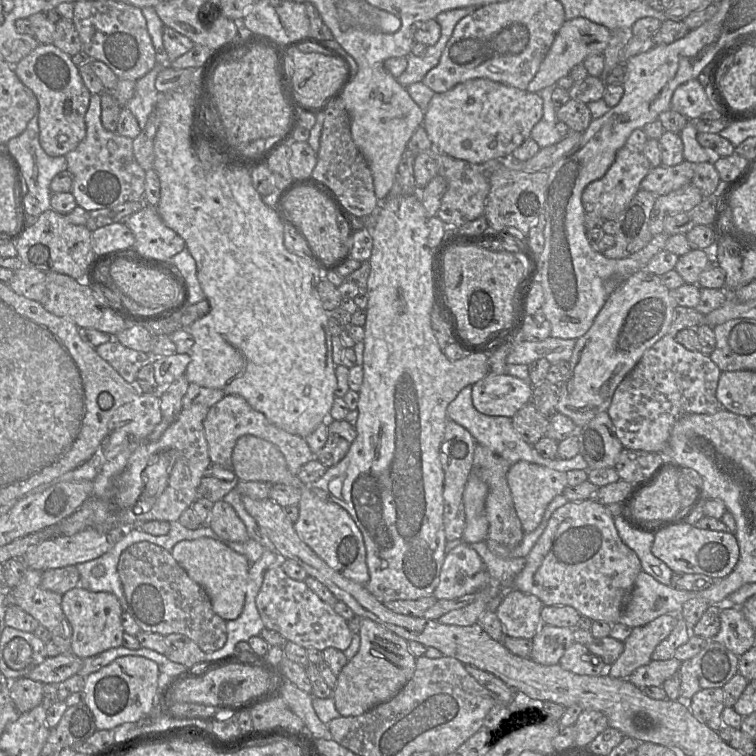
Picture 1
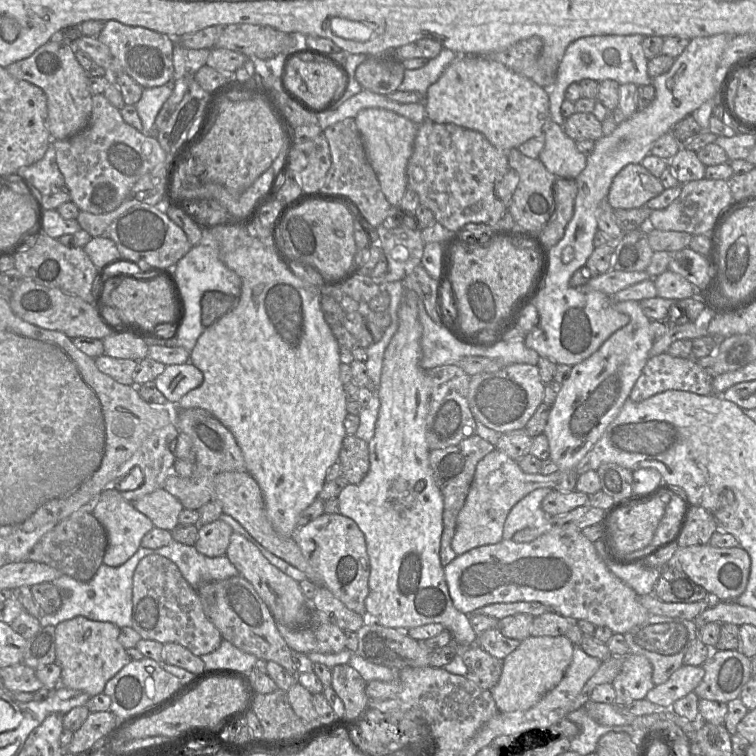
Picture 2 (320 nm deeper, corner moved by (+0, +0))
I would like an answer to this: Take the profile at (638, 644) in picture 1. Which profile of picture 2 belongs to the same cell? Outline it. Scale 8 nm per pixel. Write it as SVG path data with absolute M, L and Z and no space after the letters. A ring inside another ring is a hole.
M629 653L623 659L620 673L612 685L617 706L627 706L635 700L644 699L655 685L652 681L652 665L640 654Z

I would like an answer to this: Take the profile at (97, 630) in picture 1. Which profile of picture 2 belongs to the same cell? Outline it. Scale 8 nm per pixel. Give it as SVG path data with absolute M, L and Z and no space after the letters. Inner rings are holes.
M77 616L55 627L56 663L61 668L61 685L85 692L90 697L104 691L106 683L131 660L118 641L120 628L111 622Z

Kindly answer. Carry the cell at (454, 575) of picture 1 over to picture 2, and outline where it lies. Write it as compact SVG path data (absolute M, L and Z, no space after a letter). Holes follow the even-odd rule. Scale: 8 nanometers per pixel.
M555 527L531 542L516 543L512 539L502 539L496 544L473 548L457 555L446 565L444 576L454 607L466 615L495 603L539 602L571 621L587 620L596 627L607 626L614 633L621 634L651 615L640 603L639 595L608 569L594 543L577 527Z

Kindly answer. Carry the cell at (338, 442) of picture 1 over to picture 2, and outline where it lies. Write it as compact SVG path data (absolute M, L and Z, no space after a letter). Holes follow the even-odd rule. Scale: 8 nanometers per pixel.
M346 434L338 456L341 475L347 483L361 482L369 470L368 443L361 438Z

